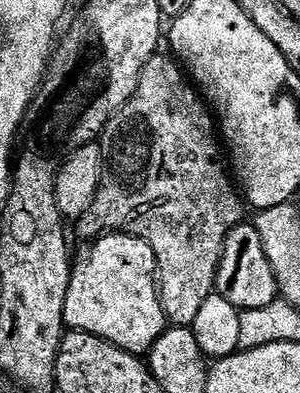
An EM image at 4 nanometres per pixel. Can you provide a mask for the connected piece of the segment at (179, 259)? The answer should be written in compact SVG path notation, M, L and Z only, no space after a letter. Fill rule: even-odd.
M157 53L147 62L139 78L139 84L135 90L134 97L107 122L107 128L104 129L101 136L103 176L99 182L93 205L82 217L81 226L83 226L84 233L91 235L90 237L98 237L104 233L122 233L125 235L136 235L138 239L144 239L155 254L159 300L163 303L163 311L167 314L168 324L194 328L201 305L205 305L205 301L215 290L215 274L219 268L221 253L223 252L227 235L236 225L244 222L245 215L243 215L243 211L245 212L245 203L237 190L236 184L233 182L232 176L228 174L225 167L225 172L223 172L223 167L219 164L221 143L217 138L217 123L213 118L212 112L201 98L198 90L189 82L182 66L174 58L168 57L166 54L164 55L163 53Z

